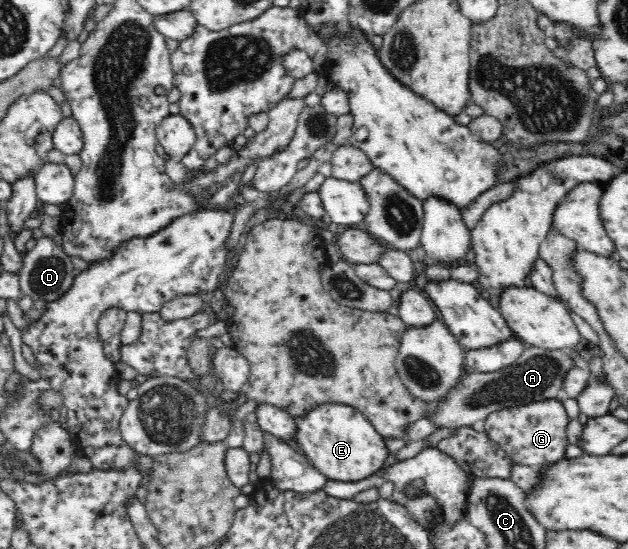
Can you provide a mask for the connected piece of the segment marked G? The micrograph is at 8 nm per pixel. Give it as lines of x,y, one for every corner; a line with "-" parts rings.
561,396
520,407
503,408
484,420
487,435
507,452
515,464
534,468
549,467
566,458
567,447
571,444
567,438
569,423
570,417

